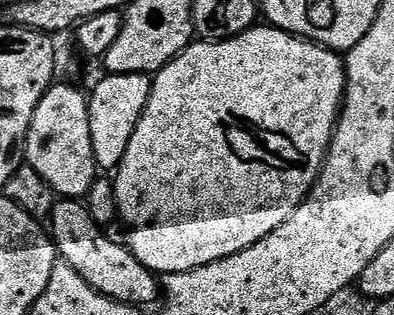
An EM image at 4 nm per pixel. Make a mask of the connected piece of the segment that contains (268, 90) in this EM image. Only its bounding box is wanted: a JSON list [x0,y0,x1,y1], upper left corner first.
[112,24,346,276]

